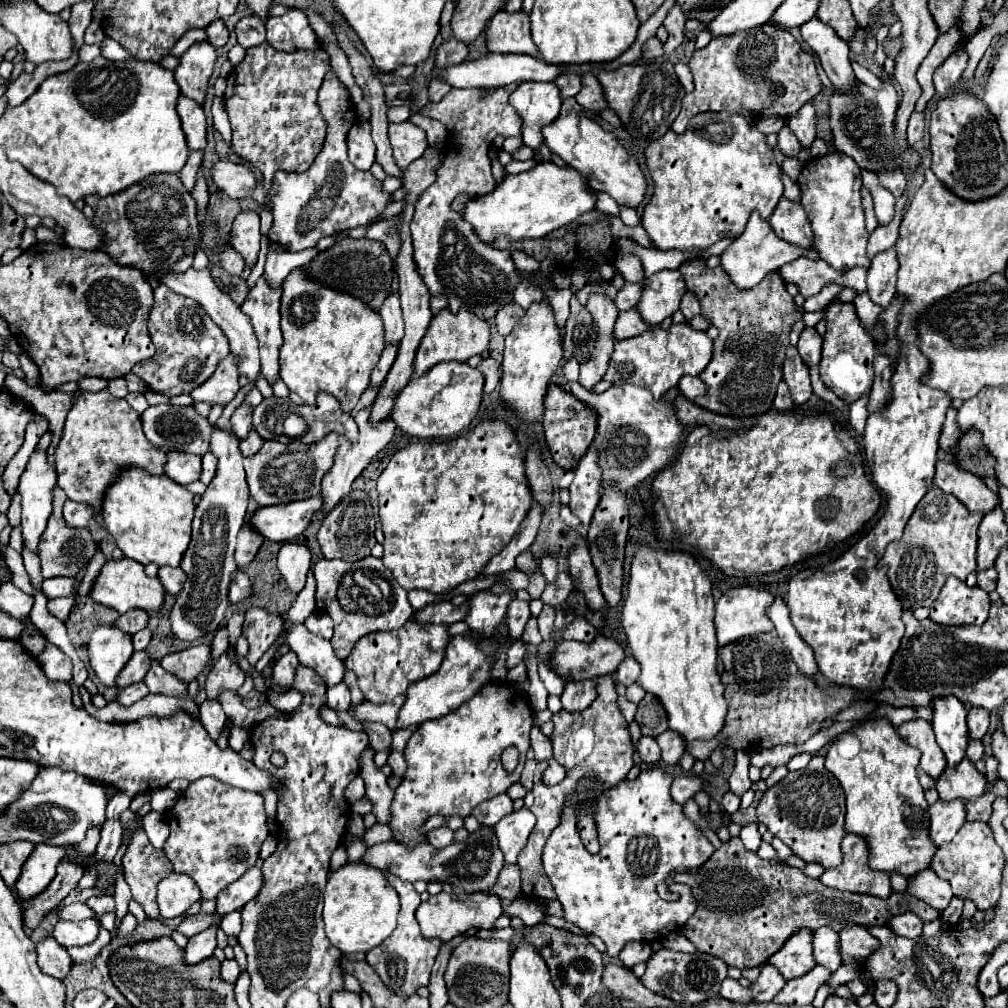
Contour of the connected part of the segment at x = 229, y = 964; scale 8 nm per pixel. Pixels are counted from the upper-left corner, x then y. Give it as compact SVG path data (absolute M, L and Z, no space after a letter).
M225 959L221 963L220 974L222 979L228 981L228 983L236 983L239 976L240 969L235 959Z

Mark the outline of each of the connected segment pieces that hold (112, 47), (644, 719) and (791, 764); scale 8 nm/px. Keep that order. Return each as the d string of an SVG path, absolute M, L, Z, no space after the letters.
M104 39L104 43L102 43L102 55L106 59L112 59L112 61L130 61L130 59L136 59L128 49L124 49L114 39Z
M646 693L646 697L638 703L636 721L640 725L642 735L656 737L656 735L660 735L660 733L664 733L668 729L666 709L658 701L658 697L654 697L652 693Z
M800 753L800 755L794 755L790 761L788 761L788 771L798 771L798 769L804 769L808 765L808 761L812 759L810 753Z

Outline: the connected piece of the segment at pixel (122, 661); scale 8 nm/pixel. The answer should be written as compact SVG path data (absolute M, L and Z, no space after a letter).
M100 625L88 643L88 657L96 677L106 687L116 687L116 679L132 657L130 635L114 625Z

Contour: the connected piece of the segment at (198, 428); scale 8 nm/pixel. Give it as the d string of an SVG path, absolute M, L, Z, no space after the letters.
M154 405L142 413L142 425L146 439L162 451L184 451L194 455L204 455L208 451L208 441L212 425L208 419L200 417L194 407L174 407L174 405Z

